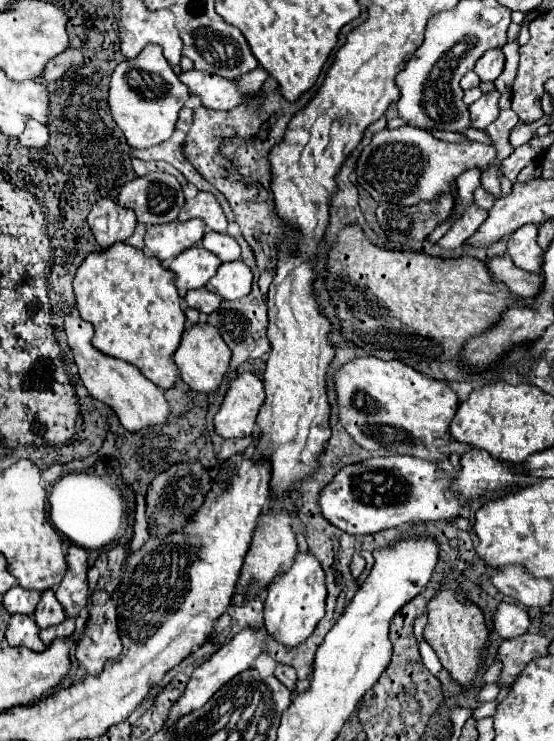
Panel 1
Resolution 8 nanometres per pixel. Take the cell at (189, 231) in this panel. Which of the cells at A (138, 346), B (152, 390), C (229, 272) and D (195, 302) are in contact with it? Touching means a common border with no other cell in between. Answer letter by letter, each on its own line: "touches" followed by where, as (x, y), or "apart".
A: touches (155, 256)
B: apart
C: apart
D: apart

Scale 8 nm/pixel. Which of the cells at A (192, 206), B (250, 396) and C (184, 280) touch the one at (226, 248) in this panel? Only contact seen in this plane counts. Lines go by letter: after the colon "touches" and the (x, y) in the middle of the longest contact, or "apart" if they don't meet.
A: touches (216, 231)
B: apart
C: touches (211, 252)

